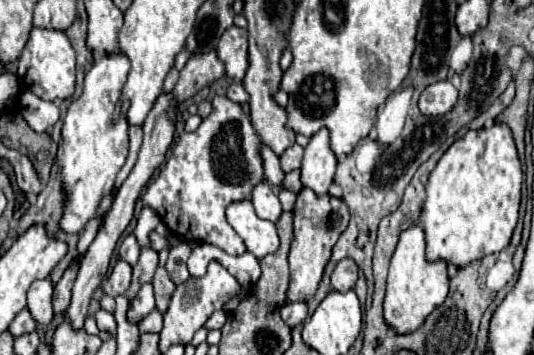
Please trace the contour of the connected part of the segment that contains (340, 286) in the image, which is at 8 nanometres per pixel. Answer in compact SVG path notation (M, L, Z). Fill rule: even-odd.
M344 258L336 264L334 272L332 272L332 286L338 292L346 292L350 288L354 288L358 280L358 266L352 258Z

